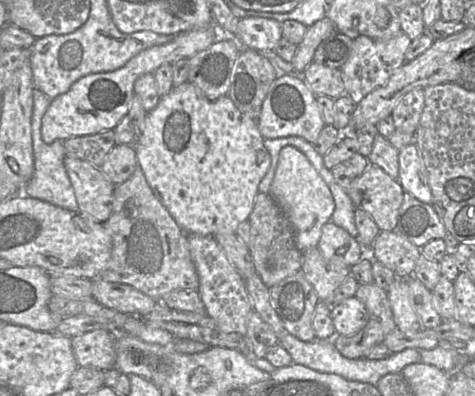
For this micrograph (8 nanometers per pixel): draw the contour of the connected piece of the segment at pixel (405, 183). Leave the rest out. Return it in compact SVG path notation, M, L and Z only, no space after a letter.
M410 144L399 150L399 175L397 180L405 192L421 202L432 205L432 192L426 168L415 144Z

